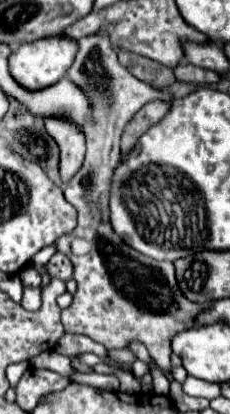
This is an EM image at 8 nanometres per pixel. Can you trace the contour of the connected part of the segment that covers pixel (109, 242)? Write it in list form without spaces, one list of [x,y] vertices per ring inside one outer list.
[[[85,37],[79,41],[79,53],[67,79],[75,83],[91,107],[91,121],[83,131],[87,137],[87,153],[81,169],[65,185],[65,199],[77,209],[77,227],[57,241],[57,251],[65,253],[73,267],[77,291],[73,303],[63,309],[61,321],[65,333],[87,335],[105,349],[123,349],[131,341],[141,341],[155,363],[169,371],[173,335],[195,327],[195,317],[209,309],[189,301],[177,285],[175,267],[171,261],[155,261],[129,247],[109,223],[109,189],[113,171],[119,165],[119,141],[125,125],[137,109],[149,101],[173,101],[171,93],[157,91],[133,77],[109,49],[105,37]]]

